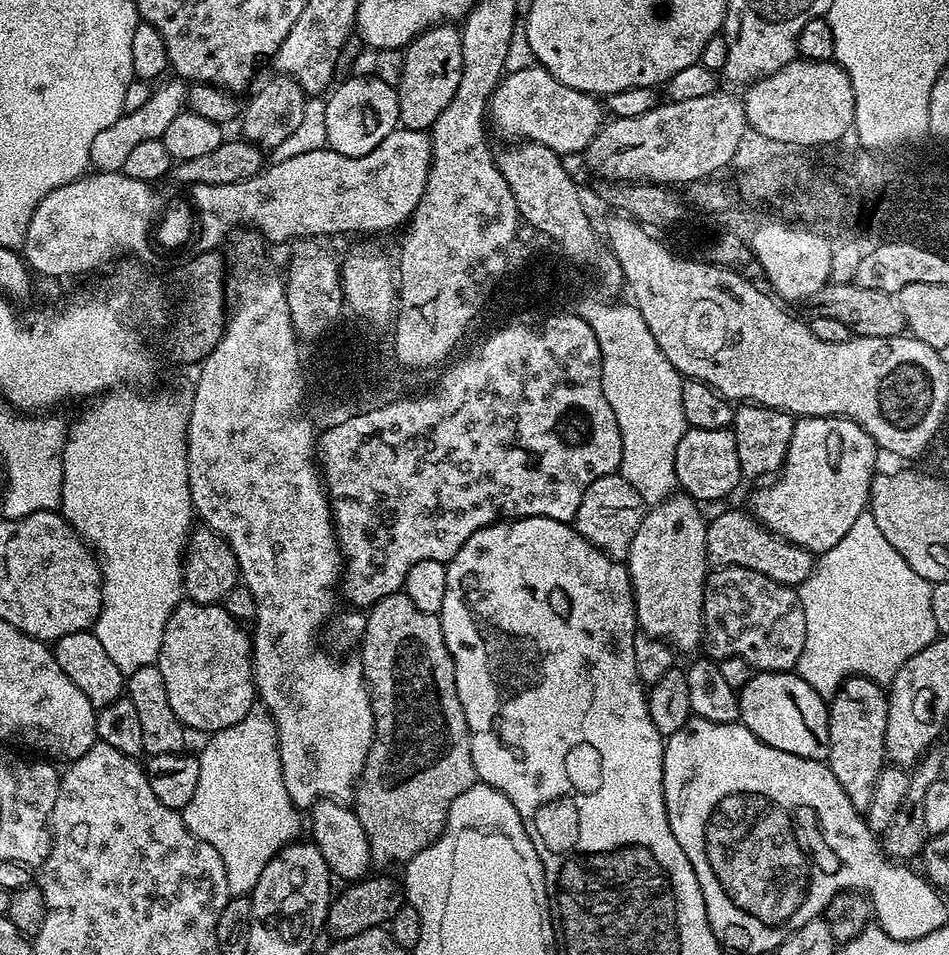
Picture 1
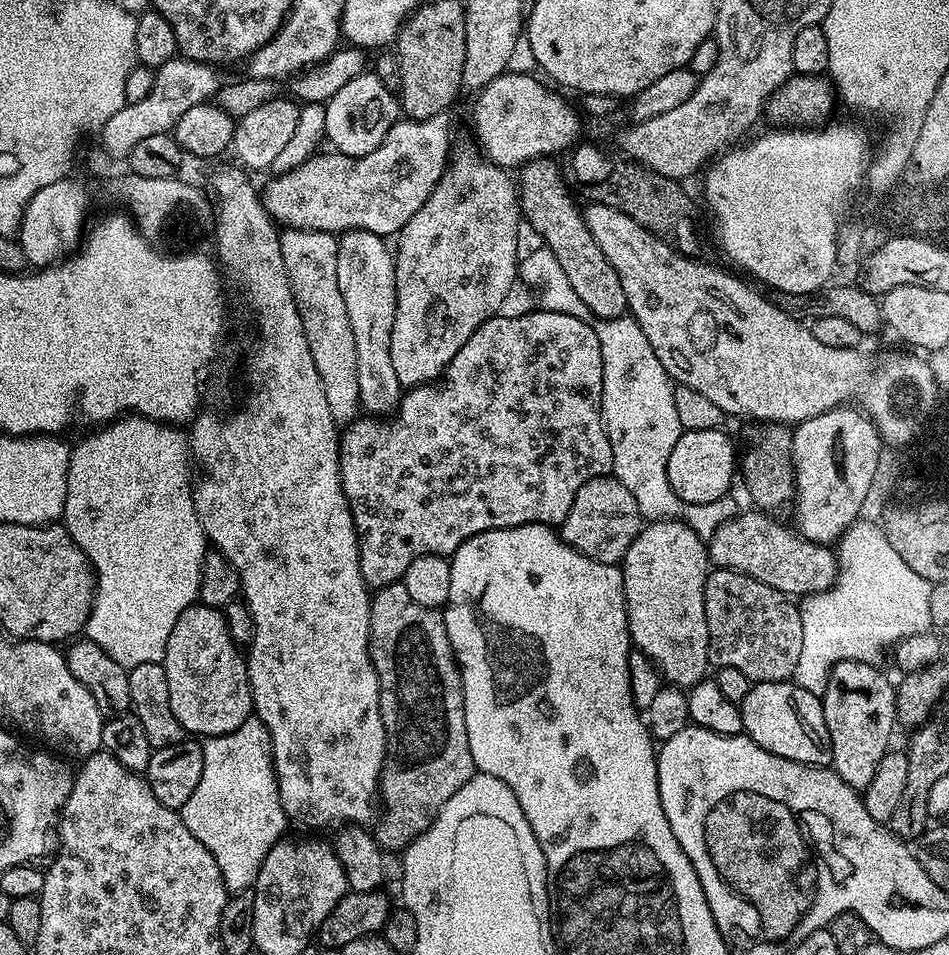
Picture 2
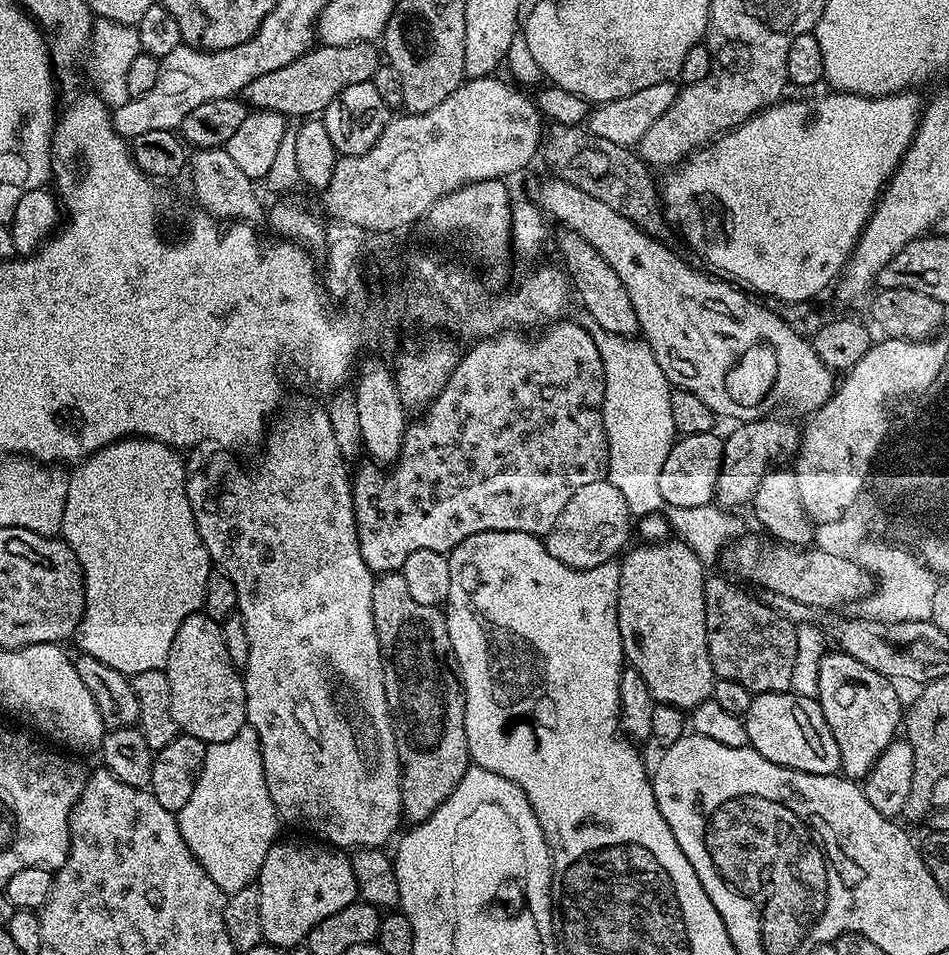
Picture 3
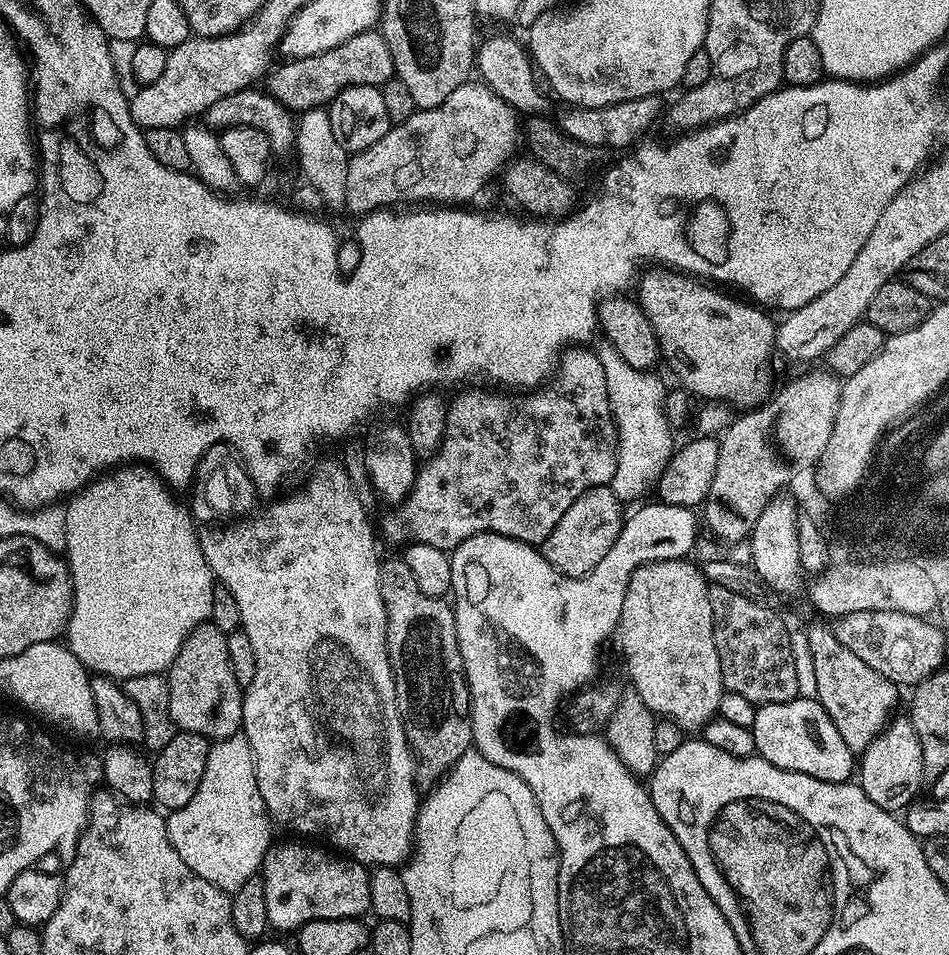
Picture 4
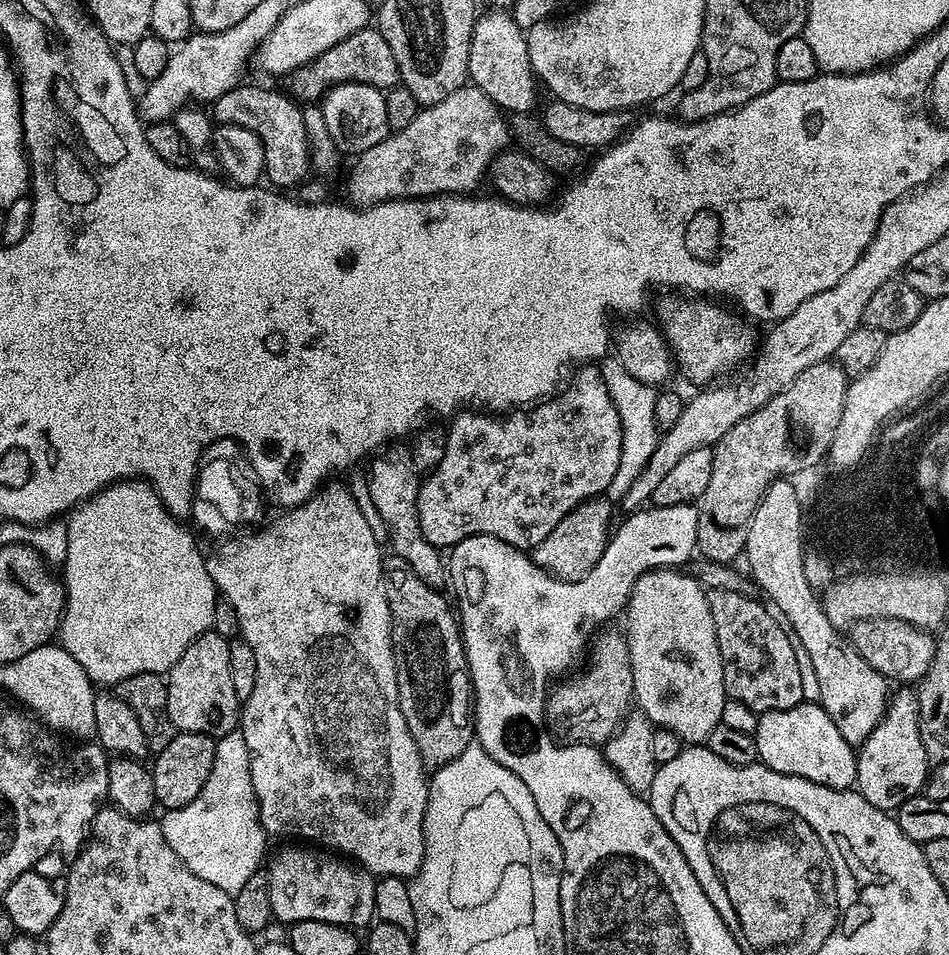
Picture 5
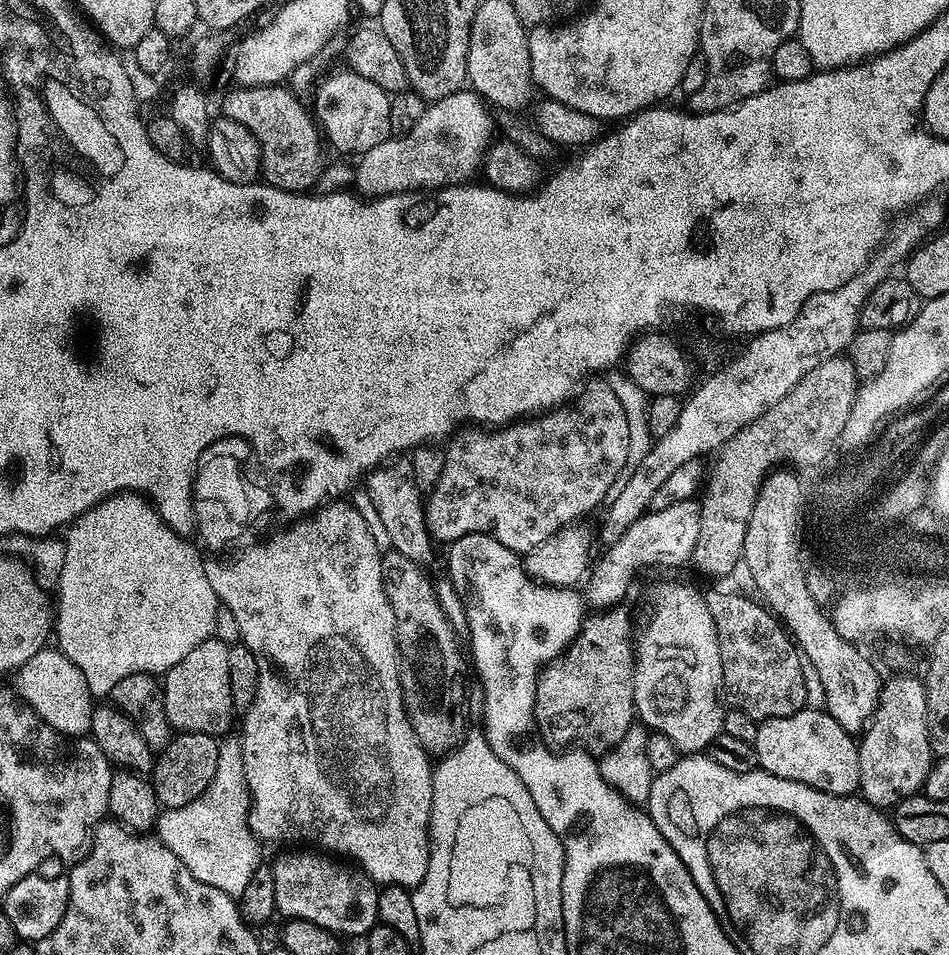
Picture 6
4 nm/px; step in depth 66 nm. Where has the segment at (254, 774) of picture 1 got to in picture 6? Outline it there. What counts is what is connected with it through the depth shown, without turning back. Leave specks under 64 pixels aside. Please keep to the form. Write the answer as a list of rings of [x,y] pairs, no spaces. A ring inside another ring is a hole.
[[[228,734],[220,740],[218,766],[210,786],[194,802],[181,808],[161,811],[156,818],[155,835],[206,886],[222,890],[222,894],[238,898],[246,890],[254,870],[261,867],[260,848],[257,838],[248,826],[248,783],[246,766],[242,762],[242,746],[239,735]]]

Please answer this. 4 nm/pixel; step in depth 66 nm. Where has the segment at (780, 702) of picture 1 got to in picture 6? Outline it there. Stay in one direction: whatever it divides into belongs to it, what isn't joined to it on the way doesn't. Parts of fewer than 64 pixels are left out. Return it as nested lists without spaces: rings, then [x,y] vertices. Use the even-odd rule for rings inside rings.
[[[804,707],[801,712],[786,718],[774,718],[760,724],[755,745],[760,768],[778,778],[802,782],[811,788],[829,792],[835,796],[851,796],[860,786],[860,749],[853,733],[845,730],[826,710]]]

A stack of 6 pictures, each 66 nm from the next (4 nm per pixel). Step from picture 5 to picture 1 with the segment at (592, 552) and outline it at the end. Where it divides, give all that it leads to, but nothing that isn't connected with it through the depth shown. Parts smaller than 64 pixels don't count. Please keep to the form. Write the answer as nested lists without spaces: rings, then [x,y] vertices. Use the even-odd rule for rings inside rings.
[[[619,474],[603,476],[586,486],[586,494],[582,494],[574,527],[594,547],[600,548],[614,560],[623,561],[630,550],[630,542],[634,542],[634,534],[638,534],[638,526],[645,511],[643,498],[638,490],[634,490],[634,486],[630,486],[630,482],[626,482],[626,478]]]

